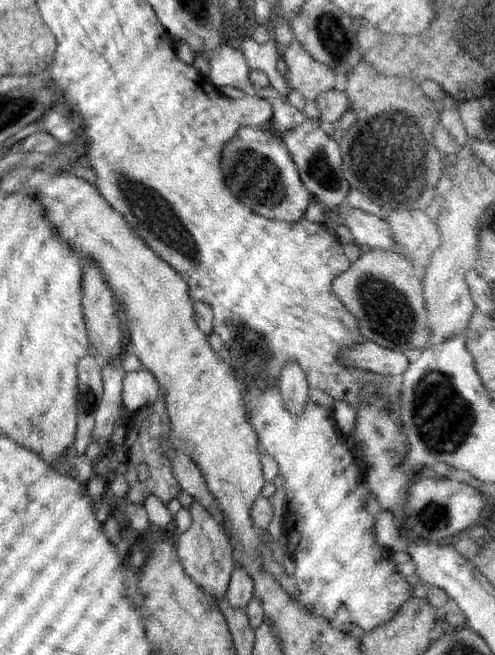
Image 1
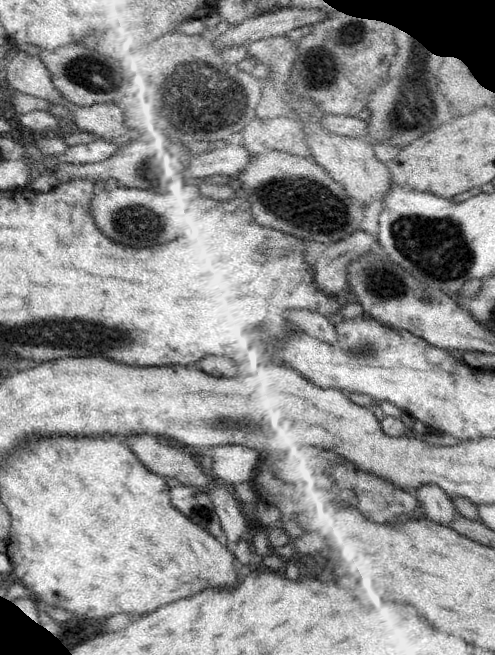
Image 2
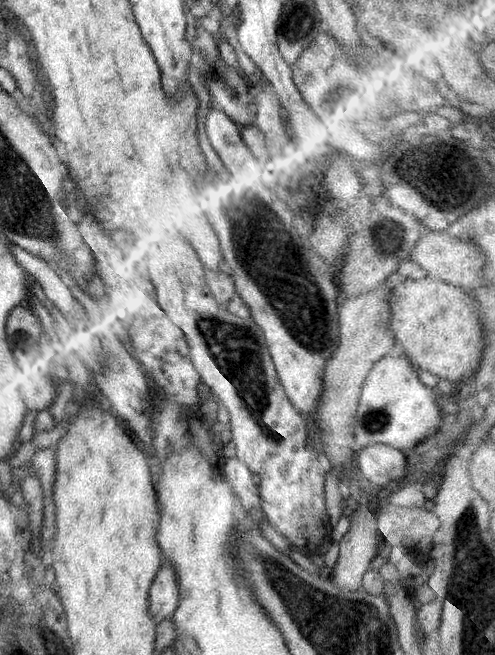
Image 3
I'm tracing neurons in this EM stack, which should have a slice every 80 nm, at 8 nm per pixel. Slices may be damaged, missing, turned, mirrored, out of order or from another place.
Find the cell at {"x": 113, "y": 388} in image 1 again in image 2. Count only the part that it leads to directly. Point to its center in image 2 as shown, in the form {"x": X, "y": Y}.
{"x": 233, "y": 521}

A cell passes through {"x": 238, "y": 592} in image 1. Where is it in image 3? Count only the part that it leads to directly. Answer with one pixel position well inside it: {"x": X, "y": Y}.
{"x": 165, "y": 592}

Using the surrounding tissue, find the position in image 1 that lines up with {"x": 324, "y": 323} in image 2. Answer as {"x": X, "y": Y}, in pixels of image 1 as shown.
{"x": 298, "y": 380}

